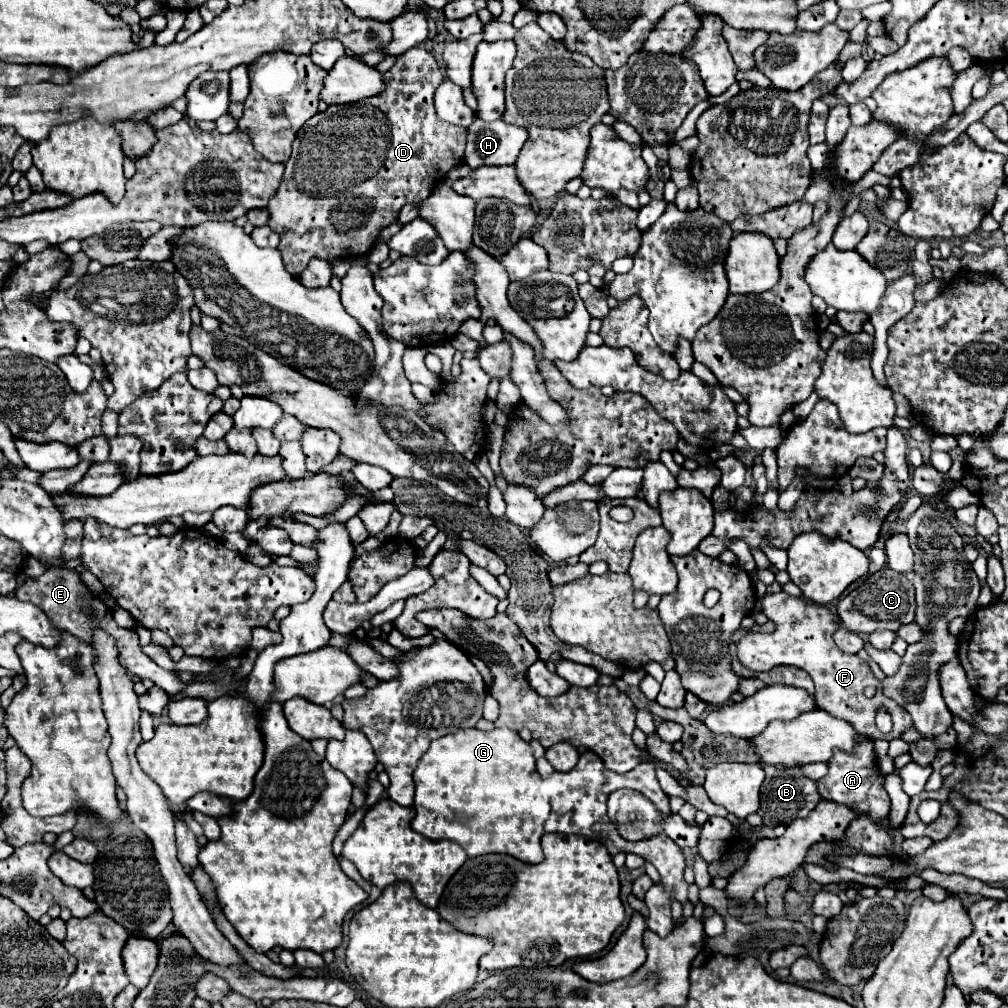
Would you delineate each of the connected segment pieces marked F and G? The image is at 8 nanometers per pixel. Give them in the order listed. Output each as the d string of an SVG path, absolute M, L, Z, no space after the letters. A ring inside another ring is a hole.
M786 592L766 594L760 600L760 604L762 604L762 612L776 624L776 630L772 634L752 632L738 642L738 660L744 666L756 672L772 670L772 666L778 664L804 668L816 684L816 706L830 712L832 716L852 722L852 726L870 740L898 738L908 726L912 726L910 714L904 708L900 708L894 700L884 698L882 688L870 670L870 664L864 662L860 656L842 654L836 648L832 640L832 628L840 628L840 618L836 612L832 612L826 606L818 606L802 598L790 596ZM870 684L876 686L876 694L872 698L866 698L864 690ZM880 706L886 706L886 712L892 716L894 722L894 728L888 734L882 734L874 724L874 716L880 710Z
M470 728L470 730L460 730L456 734L448 734L448 736L442 736L438 740L432 740L428 752L420 758L420 764L418 768L414 770L412 774L414 778L414 784L416 784L416 800L414 800L414 810L416 810L416 816L412 820L412 830L414 832L420 832L422 836L426 836L428 840L454 840L458 842L466 854L470 858L474 856L480 856L480 854L492 854L492 852L500 852L500 854L510 854L522 862L528 862L528 864L538 864L542 860L542 846L540 846L540 838L546 833L558 833L558 832L545 832L544 822L546 818L550 818L550 812L552 812L552 804L550 804L552 790L550 790L549 784L545 784L544 780L536 772L536 758L532 756L532 748L528 742L524 742L518 732L514 730L508 730L508 728L494 728L490 732L484 732L484 730L478 730L478 728Z

